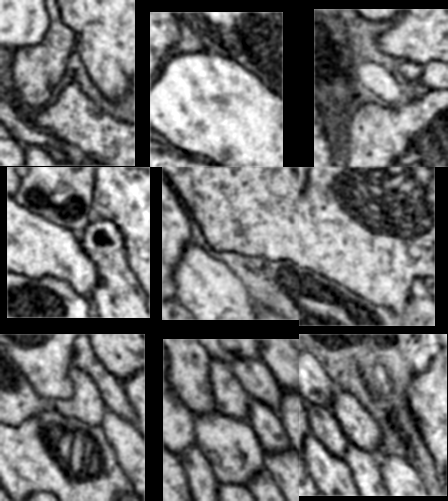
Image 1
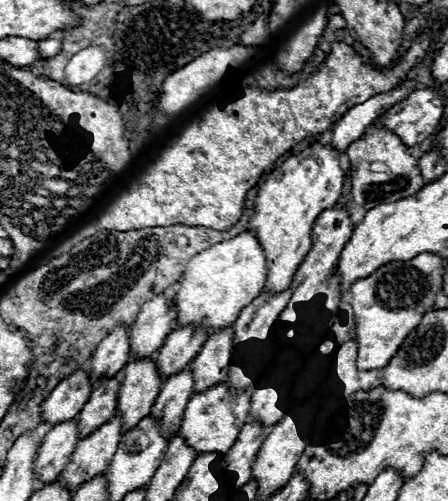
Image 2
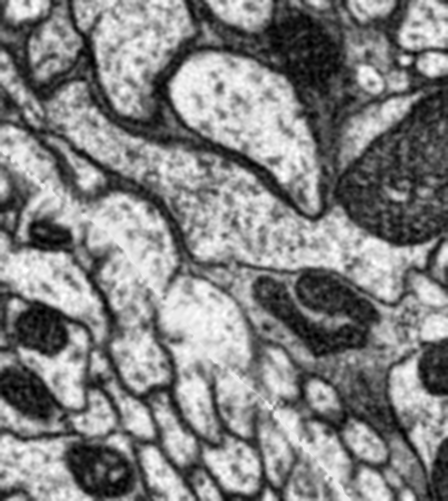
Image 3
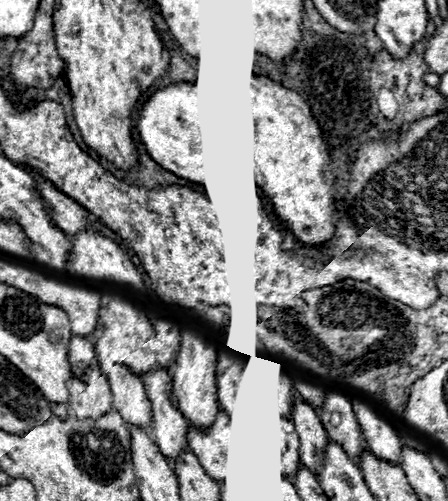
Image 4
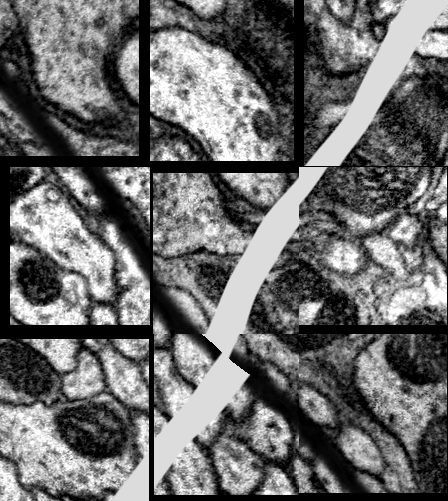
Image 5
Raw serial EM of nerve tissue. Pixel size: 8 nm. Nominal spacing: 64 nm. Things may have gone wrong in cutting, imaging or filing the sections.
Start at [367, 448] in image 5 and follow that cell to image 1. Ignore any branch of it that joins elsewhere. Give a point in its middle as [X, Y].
[360, 429]

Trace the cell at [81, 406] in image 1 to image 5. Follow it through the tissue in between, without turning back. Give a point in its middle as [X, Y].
[86, 381]

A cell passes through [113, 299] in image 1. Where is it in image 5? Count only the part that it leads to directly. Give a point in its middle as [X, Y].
[145, 312]

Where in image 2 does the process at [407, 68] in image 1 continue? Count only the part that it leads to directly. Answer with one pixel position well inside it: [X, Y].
[47, 49]

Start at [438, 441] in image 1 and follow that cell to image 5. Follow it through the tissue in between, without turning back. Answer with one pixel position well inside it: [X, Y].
[440, 390]

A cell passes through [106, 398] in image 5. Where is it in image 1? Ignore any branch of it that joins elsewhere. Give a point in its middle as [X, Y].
[58, 455]

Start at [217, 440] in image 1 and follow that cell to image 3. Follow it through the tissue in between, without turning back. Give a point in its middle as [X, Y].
[236, 465]

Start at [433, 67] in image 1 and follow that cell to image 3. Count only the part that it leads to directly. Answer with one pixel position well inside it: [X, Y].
[436, 65]

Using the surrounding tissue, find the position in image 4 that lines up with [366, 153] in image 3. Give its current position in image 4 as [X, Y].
[372, 176]

